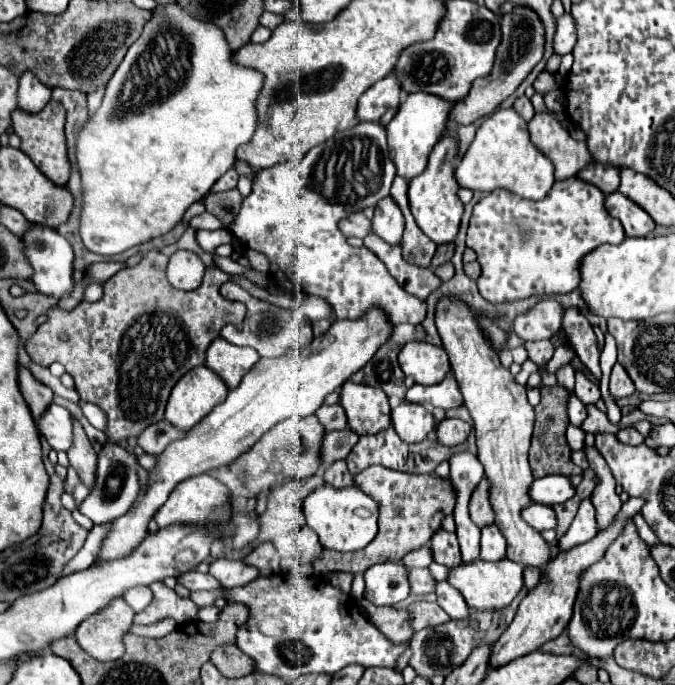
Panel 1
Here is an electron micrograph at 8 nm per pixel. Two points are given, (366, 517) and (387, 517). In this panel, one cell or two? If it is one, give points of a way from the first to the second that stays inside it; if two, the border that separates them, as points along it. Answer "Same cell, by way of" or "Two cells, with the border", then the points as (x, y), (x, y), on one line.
Two cells, with the border (344, 555), (365, 548), (378, 533), (378, 503), (375, 503), (374, 499), (371, 499), (358, 486), (354, 485)

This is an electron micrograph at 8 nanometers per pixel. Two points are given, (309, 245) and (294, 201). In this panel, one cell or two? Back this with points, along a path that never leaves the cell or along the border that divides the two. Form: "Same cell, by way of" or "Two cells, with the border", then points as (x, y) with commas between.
Same cell, by way of (309, 226)

